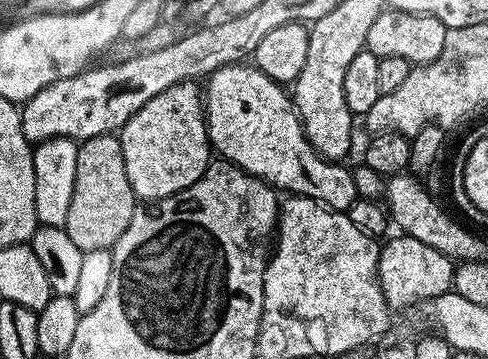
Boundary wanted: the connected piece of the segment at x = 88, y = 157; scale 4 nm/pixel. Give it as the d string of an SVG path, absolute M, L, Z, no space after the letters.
M118 134L89 137L77 149L77 177L73 177L73 201L69 201L67 232L69 238L83 252L110 249L129 229L137 200L125 173L125 157L121 153Z

